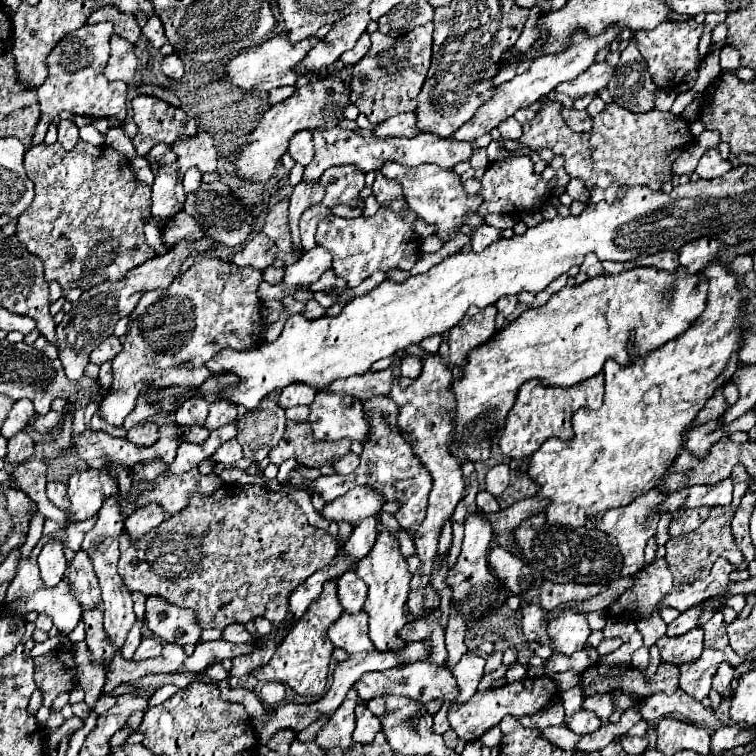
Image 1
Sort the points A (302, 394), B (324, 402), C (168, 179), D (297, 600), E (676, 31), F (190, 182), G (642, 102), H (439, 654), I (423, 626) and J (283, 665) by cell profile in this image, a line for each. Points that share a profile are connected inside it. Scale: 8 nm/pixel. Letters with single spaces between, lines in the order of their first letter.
A
B
C
D
E
F
G
H I
J

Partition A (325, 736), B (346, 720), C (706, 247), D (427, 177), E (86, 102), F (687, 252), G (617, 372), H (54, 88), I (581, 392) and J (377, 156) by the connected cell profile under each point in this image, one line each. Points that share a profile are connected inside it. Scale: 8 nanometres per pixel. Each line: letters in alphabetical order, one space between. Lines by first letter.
A B
C F
D
E H
G
I
J

